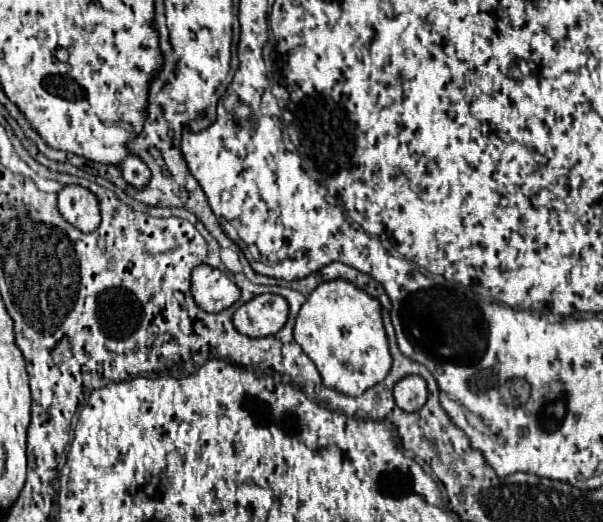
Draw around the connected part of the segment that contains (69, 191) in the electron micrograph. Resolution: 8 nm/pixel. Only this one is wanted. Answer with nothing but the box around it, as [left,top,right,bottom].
[57,185,101,233]

